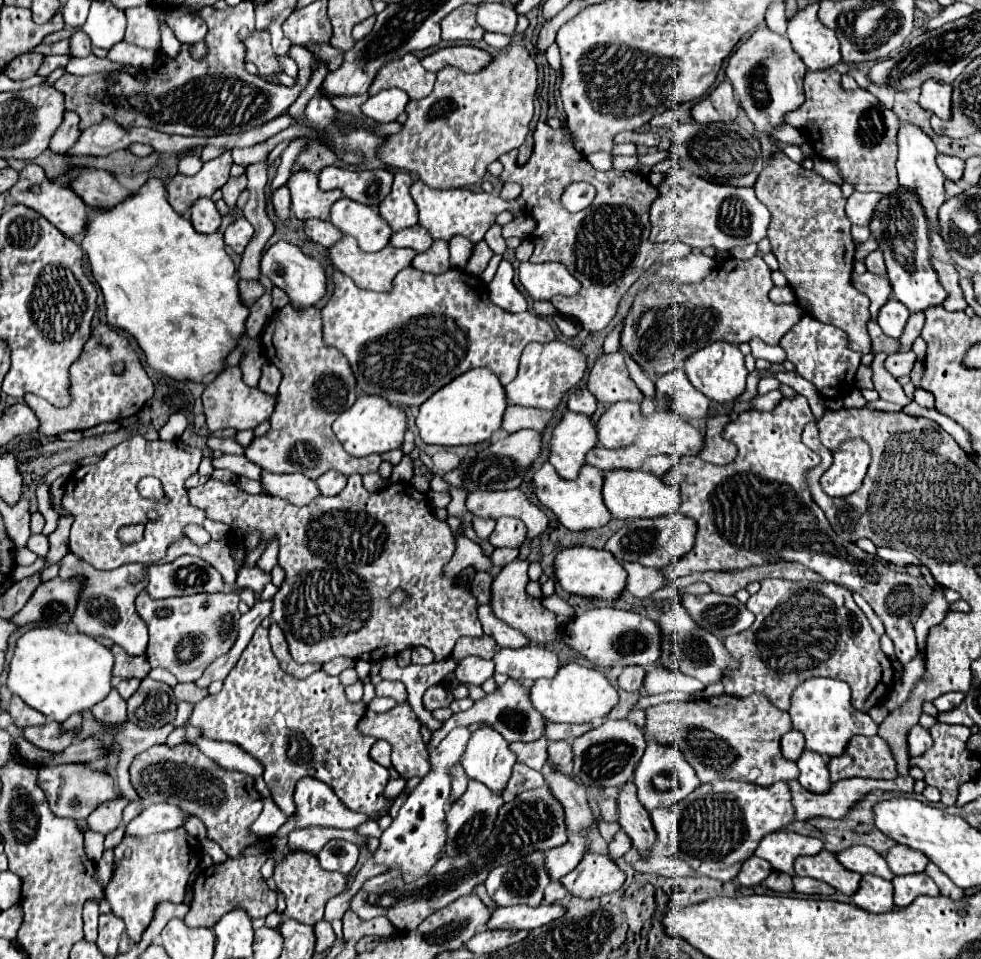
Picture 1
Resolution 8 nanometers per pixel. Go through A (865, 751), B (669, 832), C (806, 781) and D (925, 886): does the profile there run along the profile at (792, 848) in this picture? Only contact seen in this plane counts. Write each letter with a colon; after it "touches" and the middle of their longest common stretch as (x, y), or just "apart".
A: apart
B: touches (765, 835)
C: apart
D: apart

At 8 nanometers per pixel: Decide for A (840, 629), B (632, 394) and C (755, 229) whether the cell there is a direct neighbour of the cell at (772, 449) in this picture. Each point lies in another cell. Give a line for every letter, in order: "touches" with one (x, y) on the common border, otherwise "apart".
A: touches (839, 584)
B: apart
C: apart

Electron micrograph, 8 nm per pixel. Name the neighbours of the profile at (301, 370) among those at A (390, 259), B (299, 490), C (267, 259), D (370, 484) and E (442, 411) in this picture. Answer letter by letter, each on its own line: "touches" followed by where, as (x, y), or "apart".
A: apart
B: touches (287, 473)
C: touches (300, 305)
D: touches (369, 473)
E: apart

